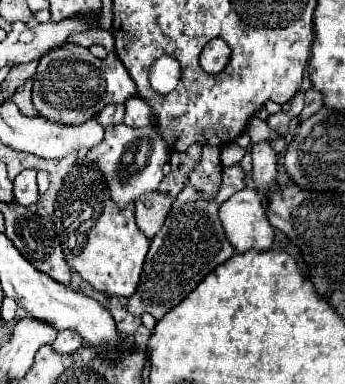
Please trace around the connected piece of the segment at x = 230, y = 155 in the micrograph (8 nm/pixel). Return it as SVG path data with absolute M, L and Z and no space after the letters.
M235 142L232 144L229 144L228 147L224 147L221 149L220 152L220 164L224 166L232 166L236 163L239 163L245 153L247 152L247 149L240 147Z

